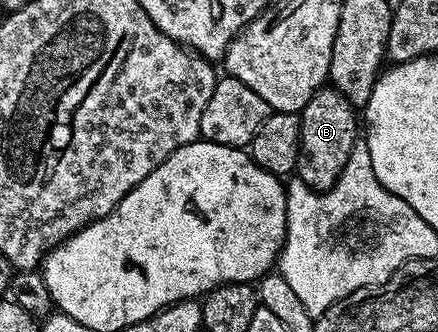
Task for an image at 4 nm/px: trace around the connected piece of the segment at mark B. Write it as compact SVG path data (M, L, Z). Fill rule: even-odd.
M332 86L319 88L314 97L302 107L296 176L309 188L326 192L340 178L352 154L352 146L360 139L360 120L354 115L354 105Z

